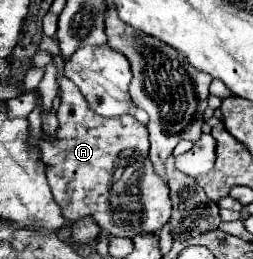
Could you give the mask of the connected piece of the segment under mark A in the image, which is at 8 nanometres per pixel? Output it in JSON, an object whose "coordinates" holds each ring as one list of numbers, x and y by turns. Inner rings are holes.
{"coordinates":[[54,57,54,59,58,67,58,85,62,89,62,103,56,111,58,131,54,139,42,133,38,143,54,199,62,207,64,219,76,221,82,217,92,217,104,231,118,237,134,237,138,233,158,233,162,225,166,225,170,219,172,201,170,201,168,183,158,177,158,173,154,171,148,159,148,147,150,147,148,129,142,123,138,123,132,115,122,115,116,119,104,119,96,115,82,99,78,87,74,87,74,83,62,75,64,59,62,57]]}

